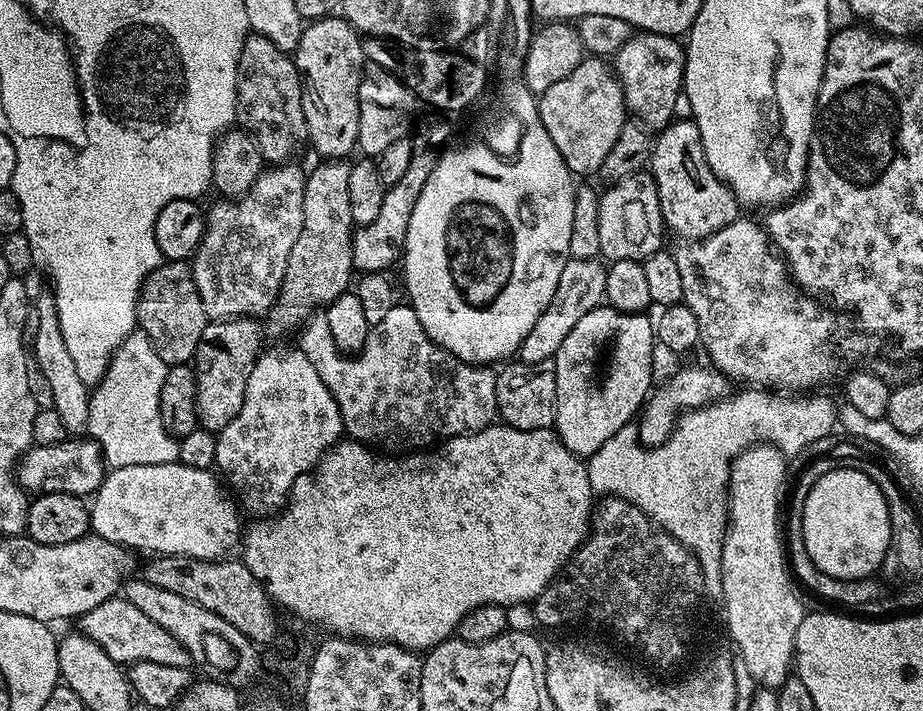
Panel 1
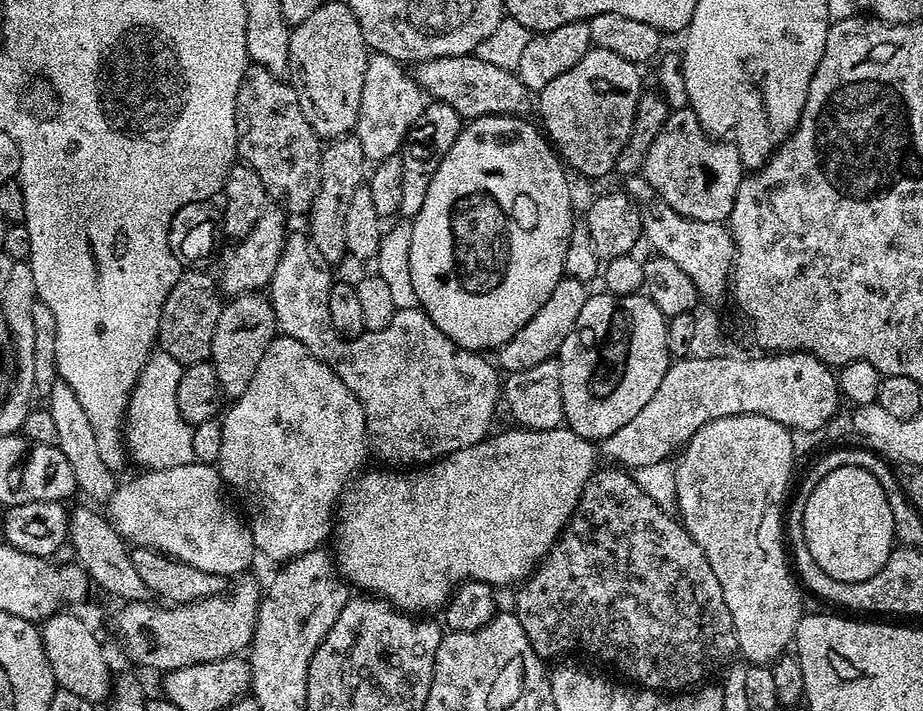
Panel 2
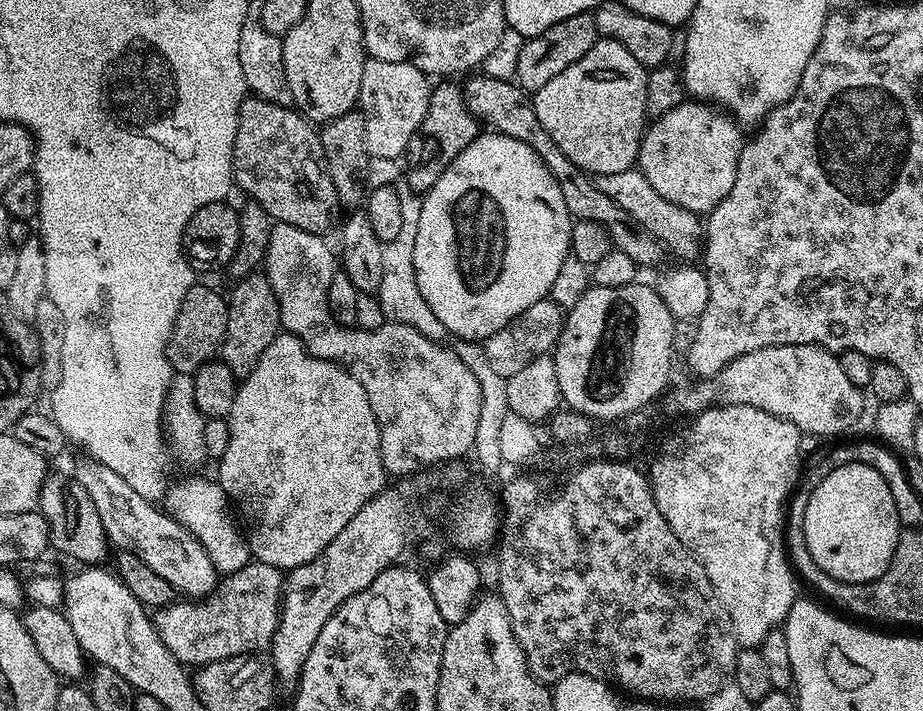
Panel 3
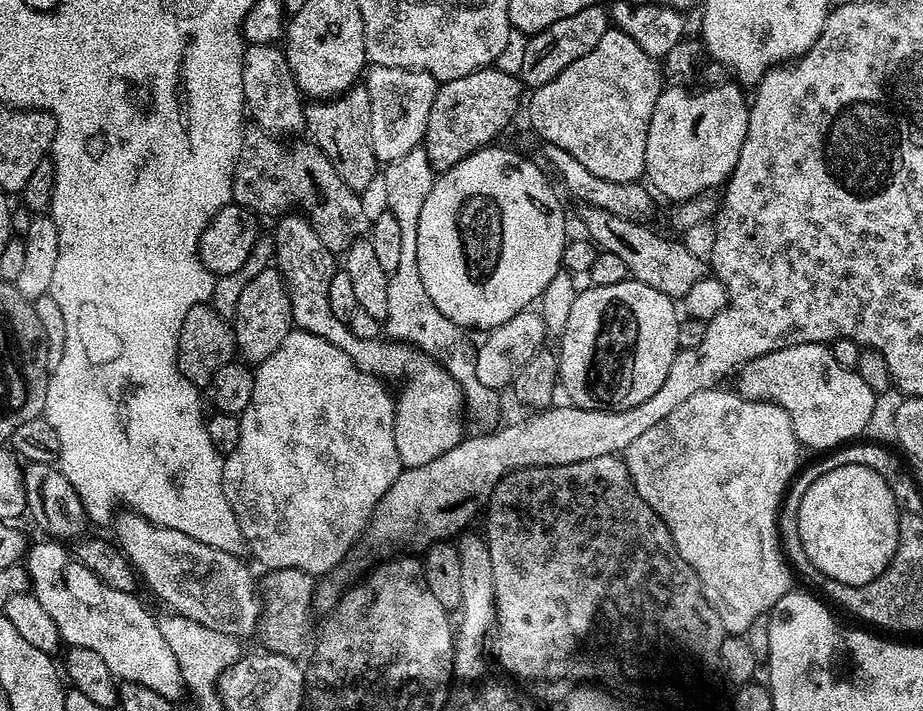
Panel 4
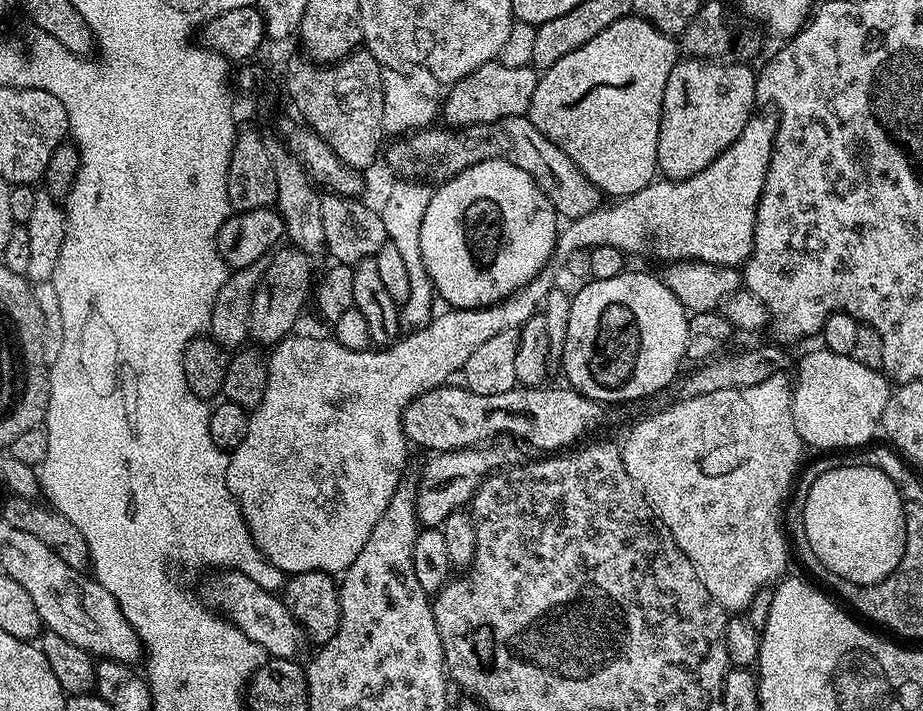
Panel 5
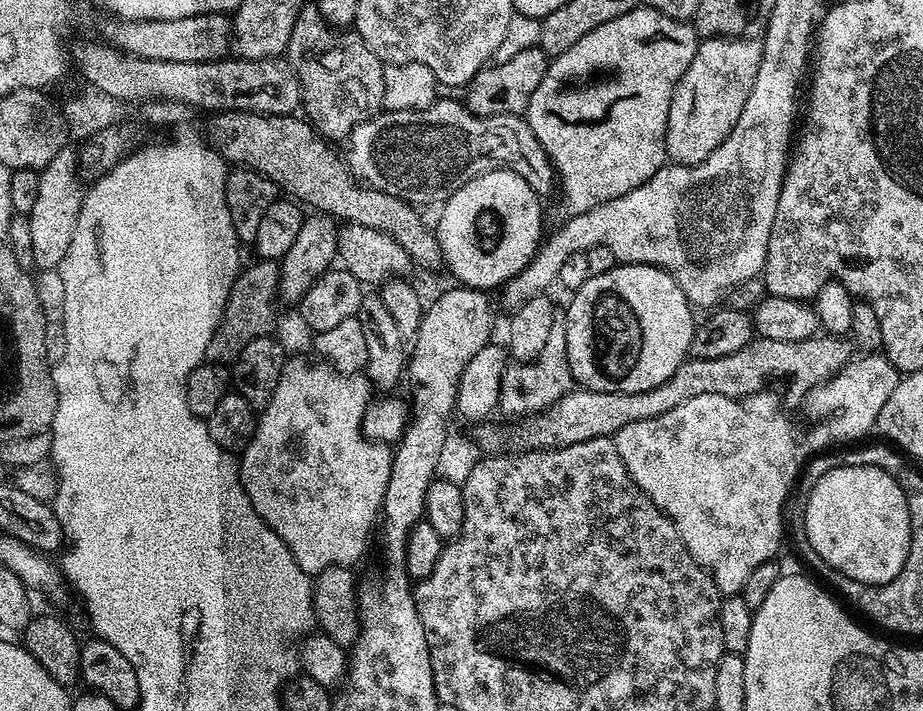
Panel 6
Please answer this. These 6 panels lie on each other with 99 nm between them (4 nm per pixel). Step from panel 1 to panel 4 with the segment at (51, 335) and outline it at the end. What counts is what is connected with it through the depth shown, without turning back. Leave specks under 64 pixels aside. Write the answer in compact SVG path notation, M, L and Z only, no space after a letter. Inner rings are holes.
M124 510L115 517L115 541L121 552L128 558L135 575L148 583L148 588L164 604L169 604L171 611L178 616L185 616L210 630L218 630L227 636L245 638L257 631L262 619L262 596L258 591L258 580L252 577L252 572L240 561L235 552L223 552L214 546L206 546L206 542L198 542L190 538L188 532L159 528L138 513Z

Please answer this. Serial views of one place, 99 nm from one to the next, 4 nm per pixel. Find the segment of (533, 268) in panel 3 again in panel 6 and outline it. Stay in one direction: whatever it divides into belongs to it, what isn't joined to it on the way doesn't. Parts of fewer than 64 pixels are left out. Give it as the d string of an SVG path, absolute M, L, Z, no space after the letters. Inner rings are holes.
M505 168L476 176L444 201L434 231L444 264L456 279L453 281L465 288L493 290L514 279L534 258L545 235L540 204L541 197L536 195L530 182Z

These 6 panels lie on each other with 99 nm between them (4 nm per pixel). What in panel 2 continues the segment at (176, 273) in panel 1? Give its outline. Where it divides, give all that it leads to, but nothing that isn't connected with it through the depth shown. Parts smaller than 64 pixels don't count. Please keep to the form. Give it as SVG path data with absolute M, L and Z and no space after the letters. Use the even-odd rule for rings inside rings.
M188 270L170 290L160 315L160 335L158 348L170 354L182 364L202 364L211 357L214 342L214 326L218 326L222 300L216 297L218 284L212 281L204 270Z

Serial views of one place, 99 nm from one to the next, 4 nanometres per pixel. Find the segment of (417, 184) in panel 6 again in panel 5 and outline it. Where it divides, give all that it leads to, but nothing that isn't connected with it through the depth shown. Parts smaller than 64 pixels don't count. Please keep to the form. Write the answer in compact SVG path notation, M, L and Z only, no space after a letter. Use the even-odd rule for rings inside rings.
M527 115L502 118L498 122L475 124L469 128L436 127L429 126L409 132L403 138L393 139L396 141L389 148L387 145L383 149L383 159L388 159L388 164L397 172L397 177L415 178L421 182L433 182L432 180L443 182L462 174L462 170L466 170L483 160L505 160L514 166L518 166L518 170L526 170L526 174L530 174L530 178L534 178L538 190L542 190L542 194L546 194L546 198L550 198L550 206L554 206L557 217L563 218L565 221L577 220L586 214L590 214L595 208L601 207L602 193L600 188L594 186L586 178L586 174L582 174L582 170L578 170L575 162L554 142L550 142L550 138L546 138L546 134L542 134L542 130L538 130L538 126L534 126L534 122L529 120Z

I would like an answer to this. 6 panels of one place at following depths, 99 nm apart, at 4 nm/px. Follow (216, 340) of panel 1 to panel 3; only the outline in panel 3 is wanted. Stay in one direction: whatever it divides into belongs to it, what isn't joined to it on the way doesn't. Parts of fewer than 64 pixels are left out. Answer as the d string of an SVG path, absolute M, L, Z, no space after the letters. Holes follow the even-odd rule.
M257 270L246 278L235 281L231 300L228 306L228 325L224 335L224 345L220 347L218 356L226 366L230 366L237 378L248 376L258 366L258 358L274 342L274 338L281 335L280 311L278 298L270 286L267 276L263 271Z

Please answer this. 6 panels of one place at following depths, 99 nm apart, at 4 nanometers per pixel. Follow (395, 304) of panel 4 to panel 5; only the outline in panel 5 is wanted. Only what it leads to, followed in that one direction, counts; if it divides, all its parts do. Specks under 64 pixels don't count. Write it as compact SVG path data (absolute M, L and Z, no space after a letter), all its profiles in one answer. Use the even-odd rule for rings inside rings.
M398 180L392 185L379 213L382 218L383 226L390 243L401 251L402 258L405 260L406 270L409 271L410 296L400 308L400 323L408 330L415 330L423 327L430 321L434 310L432 300L434 301L434 289L432 280L428 277L425 270L425 263L422 262L421 254L421 226L422 218L425 217L426 208L429 206L433 189L424 182L417 180Z

